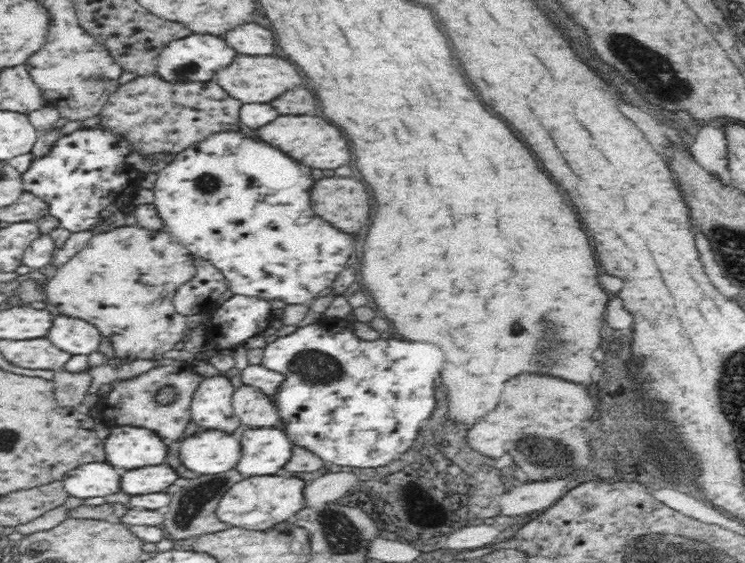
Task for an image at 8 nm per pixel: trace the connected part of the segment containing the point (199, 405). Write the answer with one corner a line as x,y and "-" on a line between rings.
220,372
203,377
191,401
191,420
206,428
214,426
212,430
234,432
243,428
231,402
234,391
230,379

